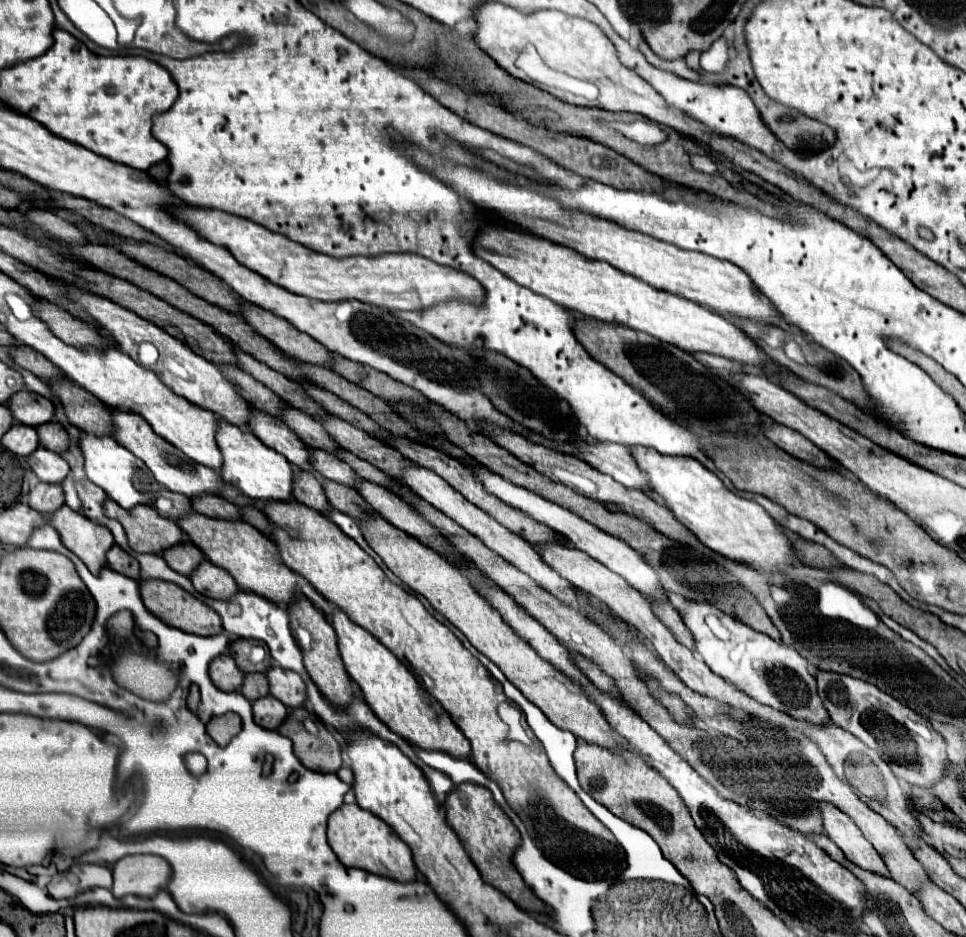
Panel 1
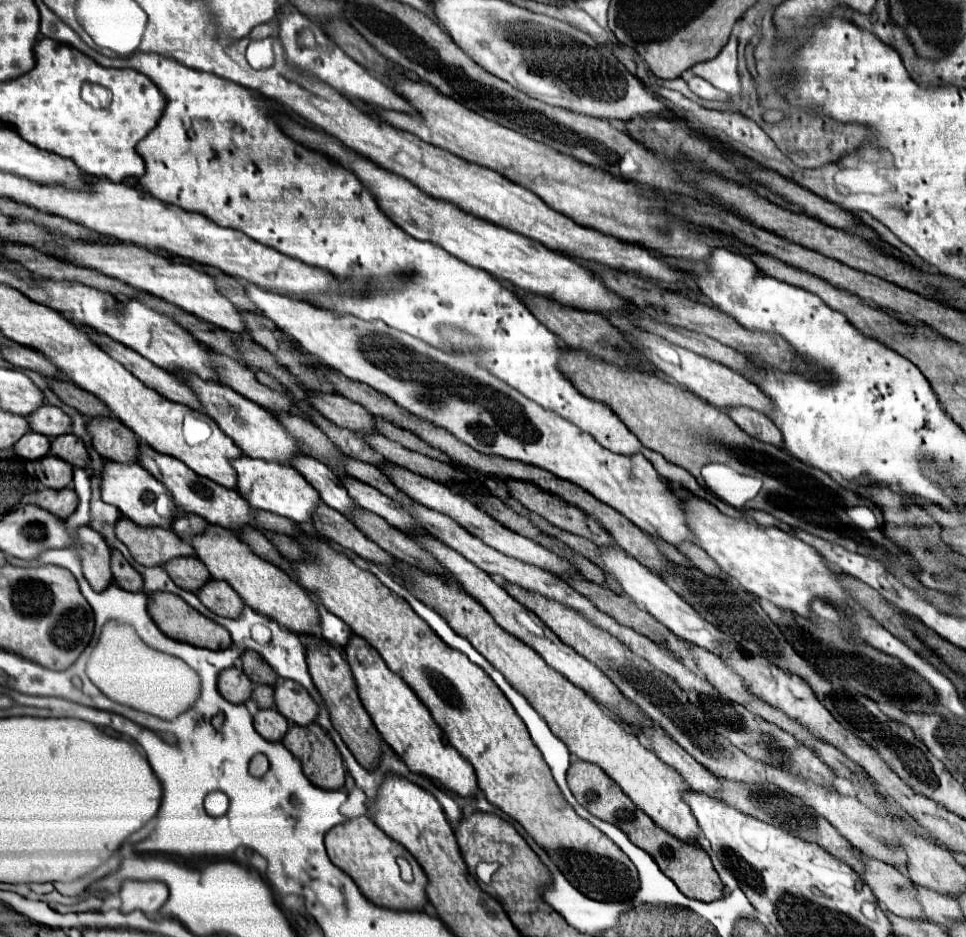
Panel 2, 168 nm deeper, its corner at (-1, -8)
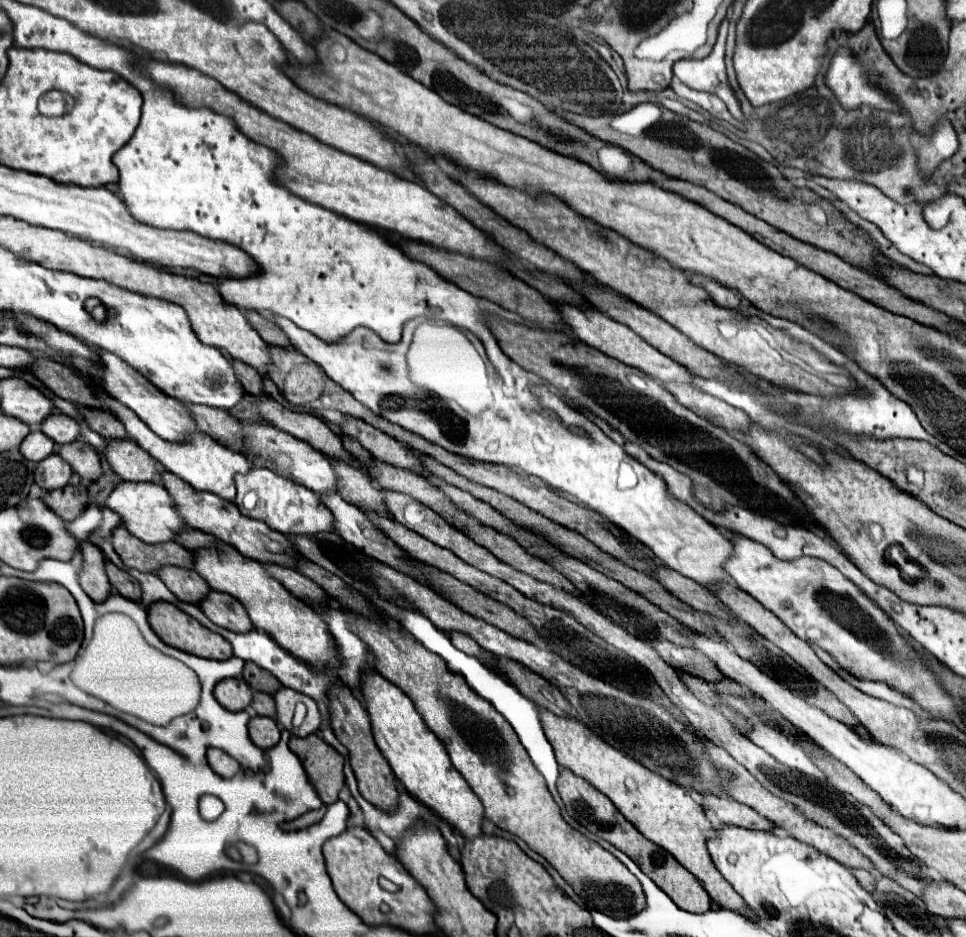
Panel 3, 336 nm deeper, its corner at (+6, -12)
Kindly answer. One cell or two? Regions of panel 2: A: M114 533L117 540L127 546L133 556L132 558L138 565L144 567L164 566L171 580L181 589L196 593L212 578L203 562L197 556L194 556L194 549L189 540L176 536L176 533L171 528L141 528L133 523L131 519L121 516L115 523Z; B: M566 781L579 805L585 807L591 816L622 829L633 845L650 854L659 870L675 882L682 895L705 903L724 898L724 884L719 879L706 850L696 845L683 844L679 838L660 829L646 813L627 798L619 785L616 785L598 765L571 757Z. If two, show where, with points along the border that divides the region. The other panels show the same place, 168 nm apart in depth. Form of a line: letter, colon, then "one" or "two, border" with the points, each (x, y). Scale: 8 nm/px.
A: two, border (193, 556), (175, 556), (164, 566)
B: one

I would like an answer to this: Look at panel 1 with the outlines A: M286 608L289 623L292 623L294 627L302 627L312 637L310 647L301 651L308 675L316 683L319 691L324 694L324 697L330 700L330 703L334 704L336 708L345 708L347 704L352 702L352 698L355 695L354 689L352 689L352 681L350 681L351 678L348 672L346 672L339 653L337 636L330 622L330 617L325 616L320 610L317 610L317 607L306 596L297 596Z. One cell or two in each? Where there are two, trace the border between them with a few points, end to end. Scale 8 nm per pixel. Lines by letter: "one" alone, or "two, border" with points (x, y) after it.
A: one

